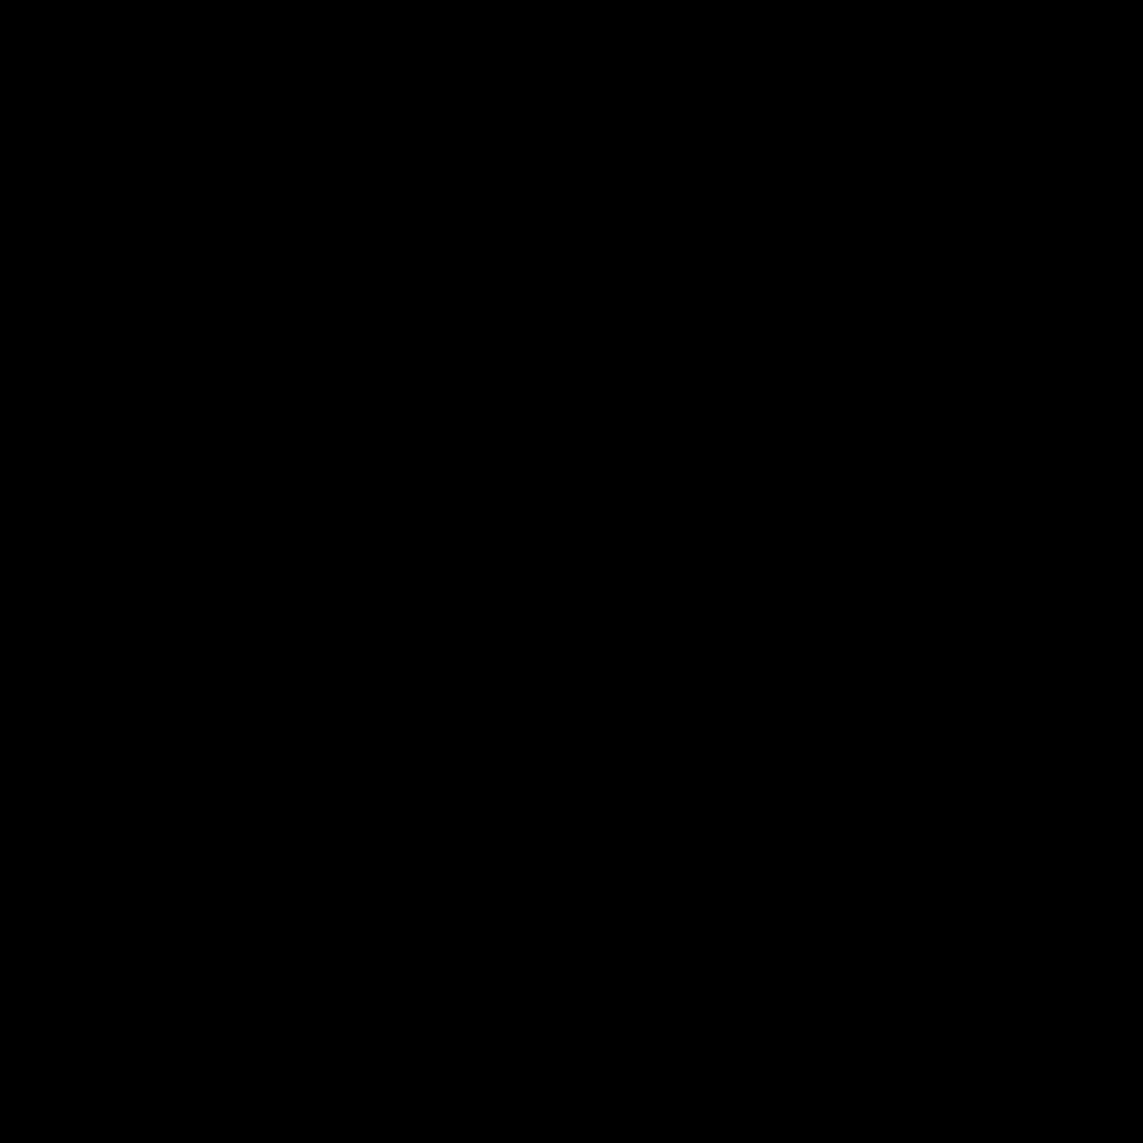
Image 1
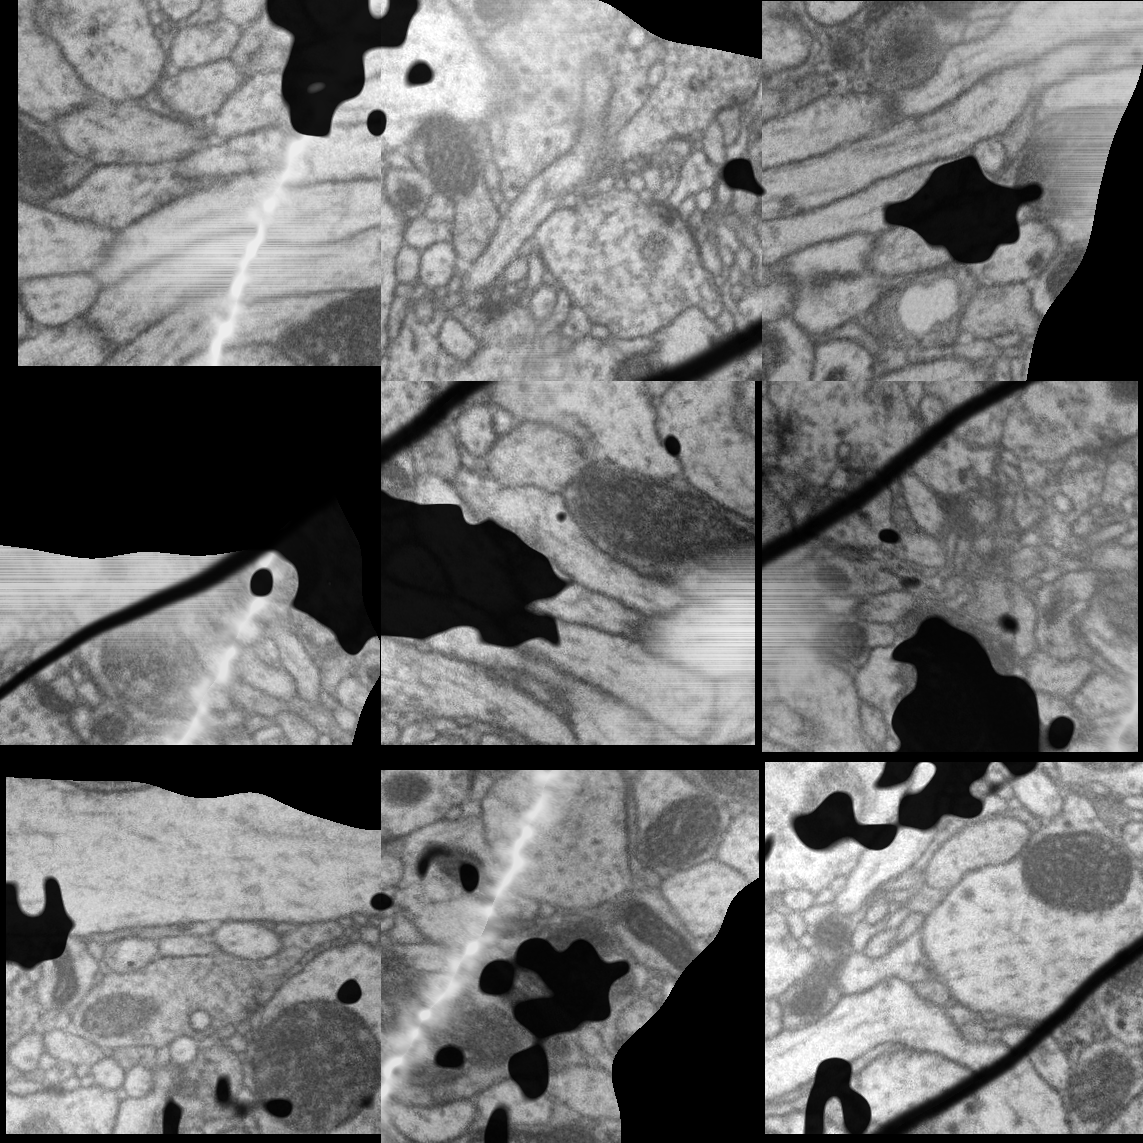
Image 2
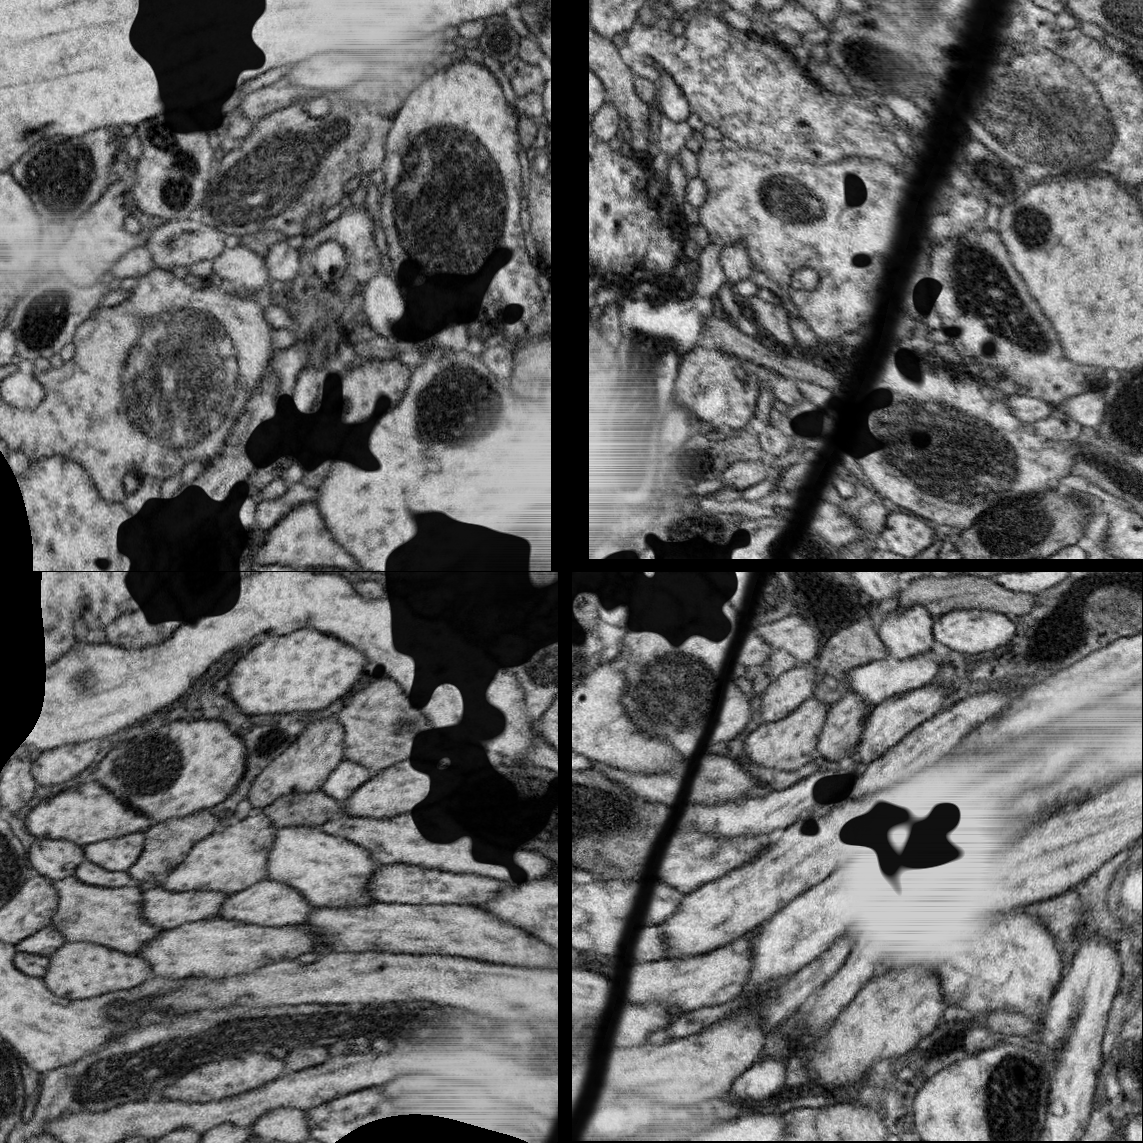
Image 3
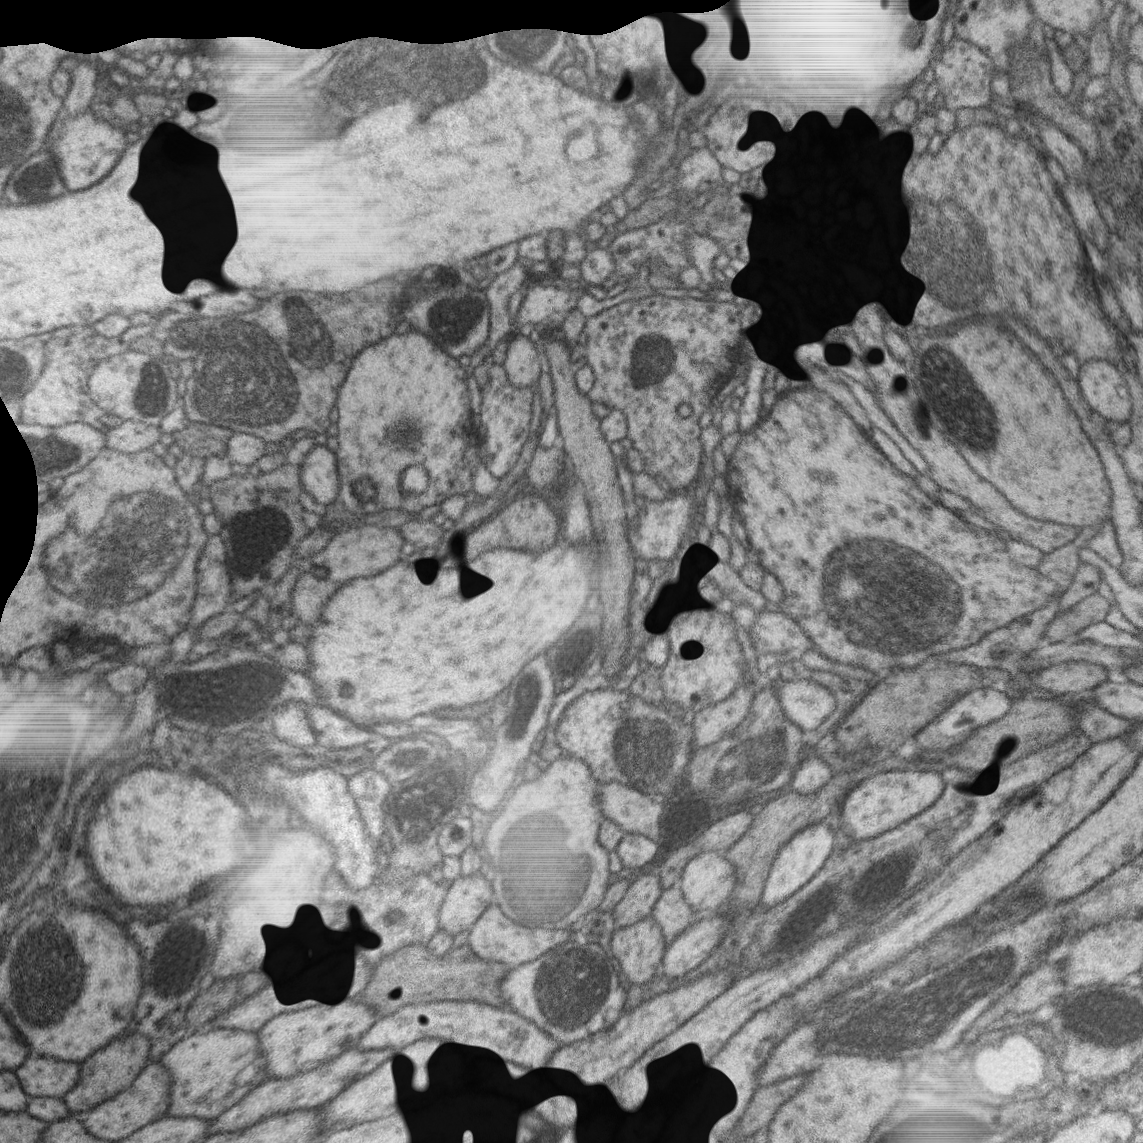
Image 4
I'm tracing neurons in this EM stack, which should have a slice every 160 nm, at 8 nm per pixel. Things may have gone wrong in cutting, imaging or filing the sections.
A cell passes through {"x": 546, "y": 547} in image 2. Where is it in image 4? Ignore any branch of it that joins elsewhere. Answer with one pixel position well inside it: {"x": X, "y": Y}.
{"x": 307, "y": 1040}

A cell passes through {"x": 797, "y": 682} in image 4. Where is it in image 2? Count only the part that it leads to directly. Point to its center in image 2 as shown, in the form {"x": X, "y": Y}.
{"x": 1106, "y": 692}

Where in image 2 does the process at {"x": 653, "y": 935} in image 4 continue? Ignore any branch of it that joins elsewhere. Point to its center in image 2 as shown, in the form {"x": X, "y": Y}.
{"x": 197, "y": 93}

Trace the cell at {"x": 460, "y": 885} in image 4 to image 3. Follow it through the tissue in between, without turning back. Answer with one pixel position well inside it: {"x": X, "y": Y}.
{"x": 594, "y": 724}

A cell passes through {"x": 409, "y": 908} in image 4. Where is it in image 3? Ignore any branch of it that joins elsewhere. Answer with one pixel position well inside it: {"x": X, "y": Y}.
{"x": 374, "y": 712}

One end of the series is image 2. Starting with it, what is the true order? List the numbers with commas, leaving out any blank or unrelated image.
2, 3, 4

